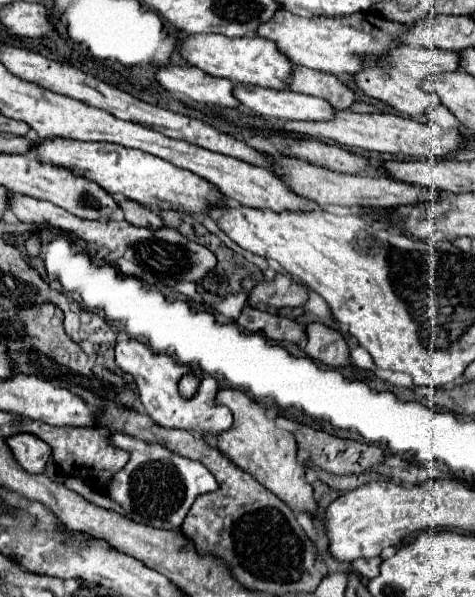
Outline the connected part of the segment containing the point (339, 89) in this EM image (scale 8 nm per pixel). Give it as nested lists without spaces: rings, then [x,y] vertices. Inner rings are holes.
[[[296,67],[290,83],[292,91],[322,97],[332,103],[336,109],[348,109],[352,103],[356,103],[354,91],[350,91],[336,75],[314,71],[308,67]]]

